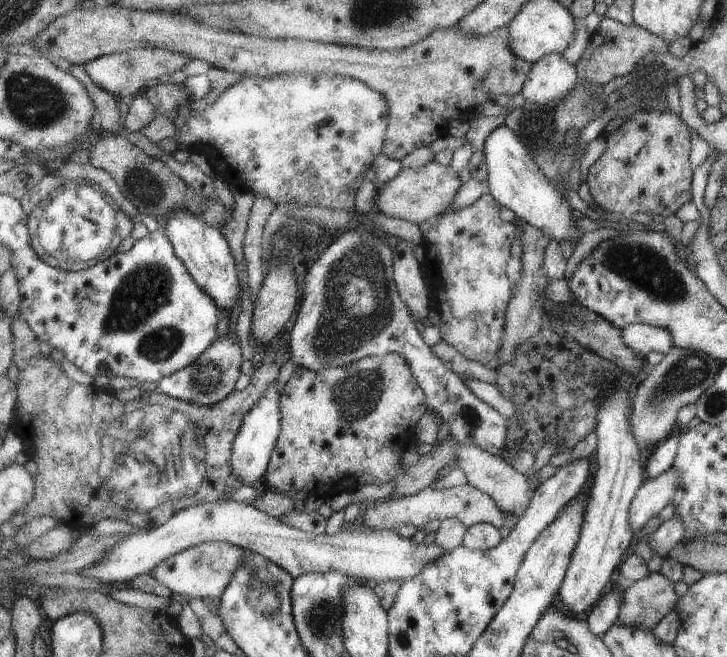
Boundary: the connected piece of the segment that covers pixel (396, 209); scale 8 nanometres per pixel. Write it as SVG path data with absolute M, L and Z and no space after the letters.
M429 161L423 167L404 167L393 178L378 190L376 204L386 216L401 218L420 224L436 218L444 212L461 188L461 175L450 165L441 165L437 161Z

